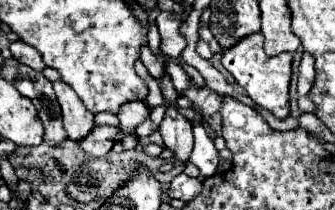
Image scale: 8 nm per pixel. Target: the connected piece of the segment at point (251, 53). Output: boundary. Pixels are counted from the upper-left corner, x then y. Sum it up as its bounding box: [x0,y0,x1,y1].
[222,32,292,118]

